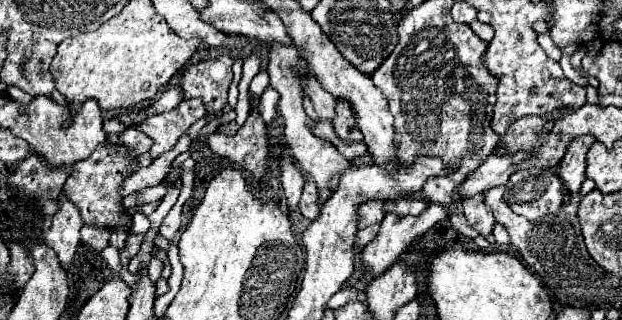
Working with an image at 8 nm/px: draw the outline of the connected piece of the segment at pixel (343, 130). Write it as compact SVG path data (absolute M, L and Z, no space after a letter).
M340 103L336 105L336 117L332 119L332 127L336 131L336 135L346 141L346 143L352 143L352 141L362 141L362 133L358 131L356 123L354 123L354 113L346 107L346 103Z

